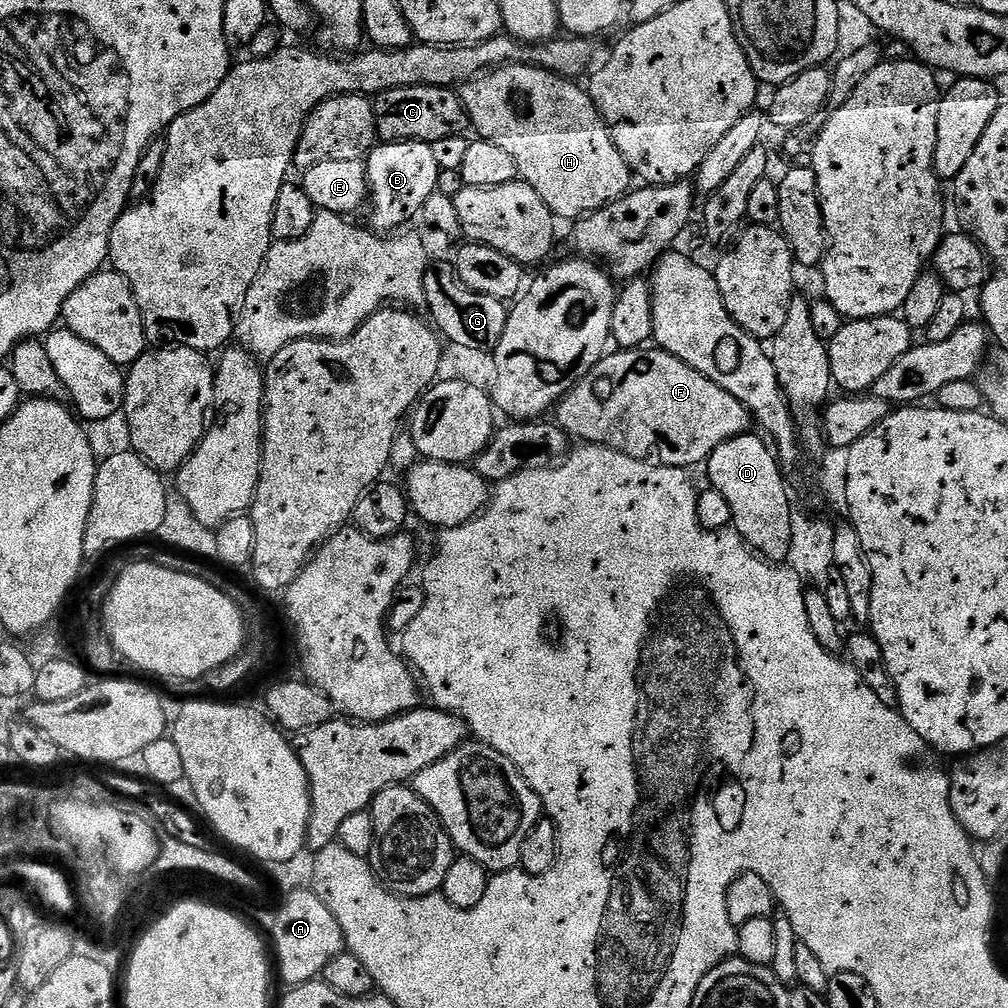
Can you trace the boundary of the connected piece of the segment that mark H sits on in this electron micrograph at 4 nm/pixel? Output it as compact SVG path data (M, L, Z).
M513 62L463 85L458 92L474 132L476 128L475 135L506 150L506 154L514 158L514 166L518 166L519 179L538 190L538 198L546 202L553 216L567 222L589 216L612 201L627 196L634 181L634 173L626 158L618 154L618 146L614 146L612 135L604 125L595 102L583 87L579 88L576 84L579 83L541 68L533 68L530 64Z

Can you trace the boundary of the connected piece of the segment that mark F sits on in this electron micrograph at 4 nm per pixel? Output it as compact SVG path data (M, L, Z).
M655 346L625 348L623 350L612 351L605 354L603 358L593 366L590 370L590 374L586 374L582 377L582 379L561 398L560 403L557 404L554 409L555 423L559 424L560 429L567 432L573 441L583 442L585 444L601 444L610 450L621 452L635 460L653 460L659 462L663 464L665 468L692 470L695 464L703 465L707 462L710 458L710 454L714 454L714 450L718 450L718 446L722 446L722 442L730 442L730 438L745 435L745 433L751 429L748 427L753 427L754 421L748 414L748 408L742 406L742 402L738 402L738 398L734 398L734 394L726 394L726 390L722 390L722 386L714 386L714 382L710 382L710 378L698 374L698 370L694 370L690 366L686 366L686 362L674 358L674 354L664 352Z

